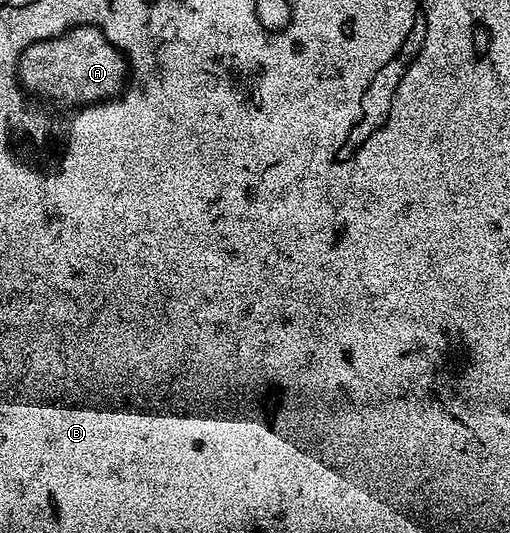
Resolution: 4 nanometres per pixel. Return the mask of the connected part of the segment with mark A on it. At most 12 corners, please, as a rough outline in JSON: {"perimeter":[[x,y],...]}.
{"perimeter":[[77,24],[27,46],[29,95],[88,102],[120,86],[125,55]]}

